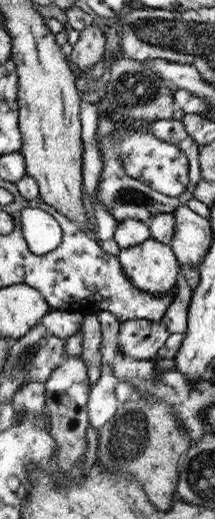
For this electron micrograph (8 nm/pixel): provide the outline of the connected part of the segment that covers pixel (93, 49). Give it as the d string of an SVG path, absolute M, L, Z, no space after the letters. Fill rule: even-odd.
M91 23L81 30L78 42L68 50L69 59L85 73L98 62L106 61L106 40L105 32Z

